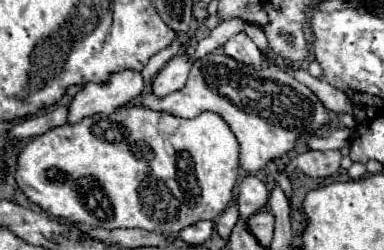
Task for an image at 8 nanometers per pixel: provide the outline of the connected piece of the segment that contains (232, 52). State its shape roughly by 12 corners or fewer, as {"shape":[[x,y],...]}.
{"shape":[[246,33],[230,37],[224,53],[260,67],[262,53]]}

